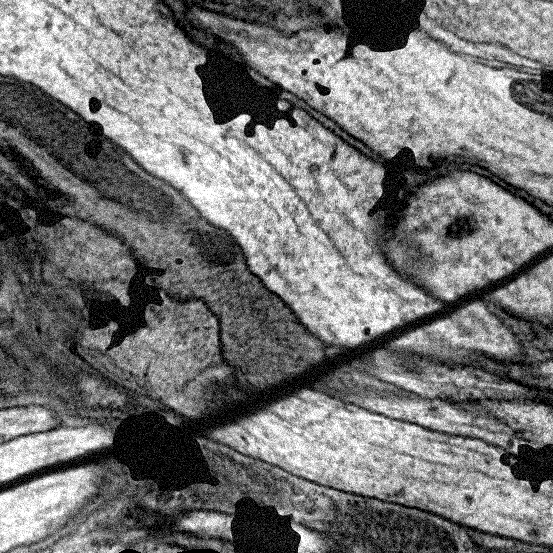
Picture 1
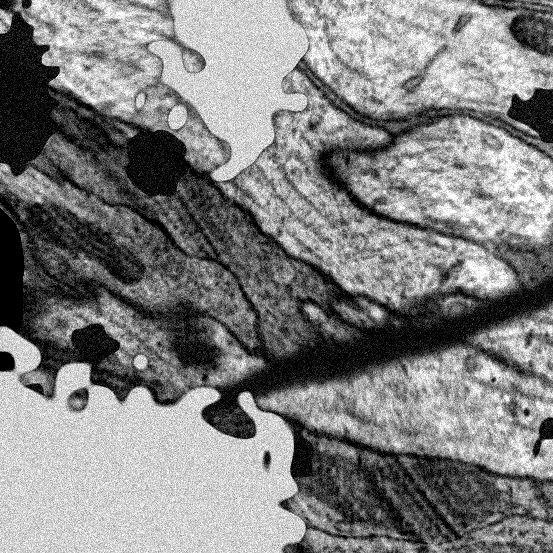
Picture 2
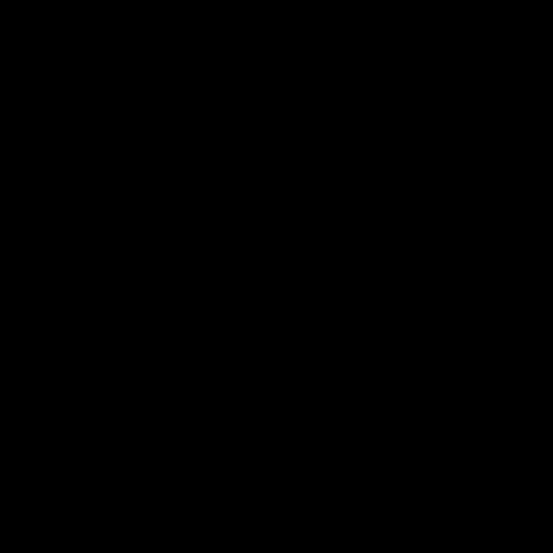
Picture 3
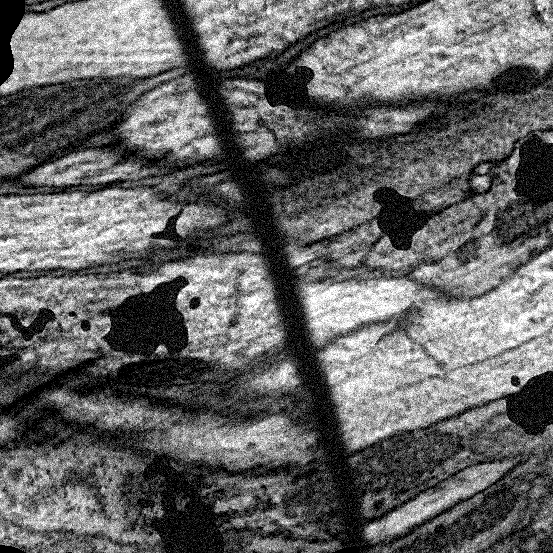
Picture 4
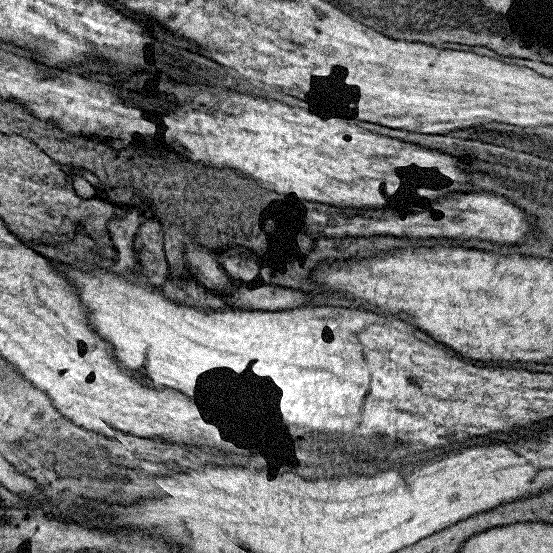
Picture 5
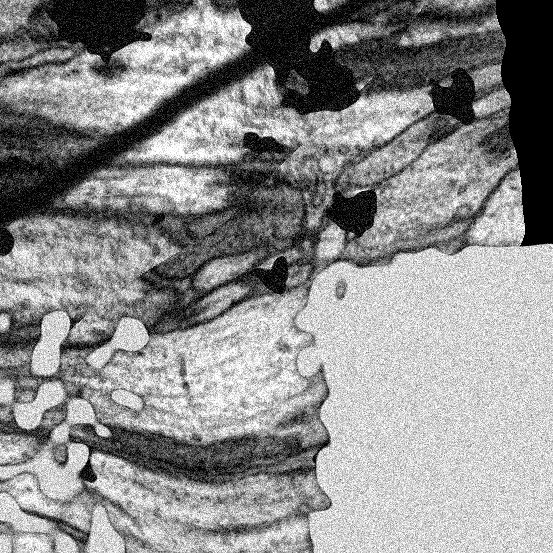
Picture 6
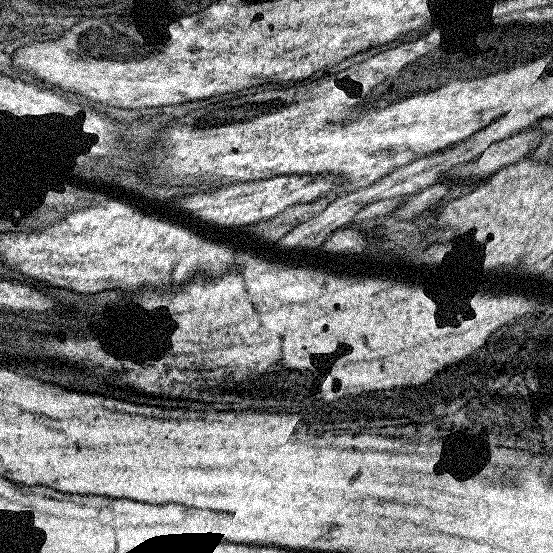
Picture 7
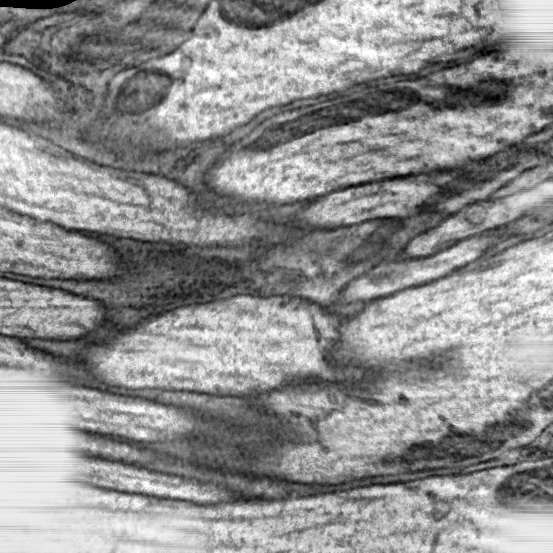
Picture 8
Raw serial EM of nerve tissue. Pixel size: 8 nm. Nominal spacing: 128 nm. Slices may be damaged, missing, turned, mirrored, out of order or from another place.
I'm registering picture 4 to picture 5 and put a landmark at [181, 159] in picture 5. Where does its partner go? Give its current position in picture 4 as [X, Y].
[364, 154]

